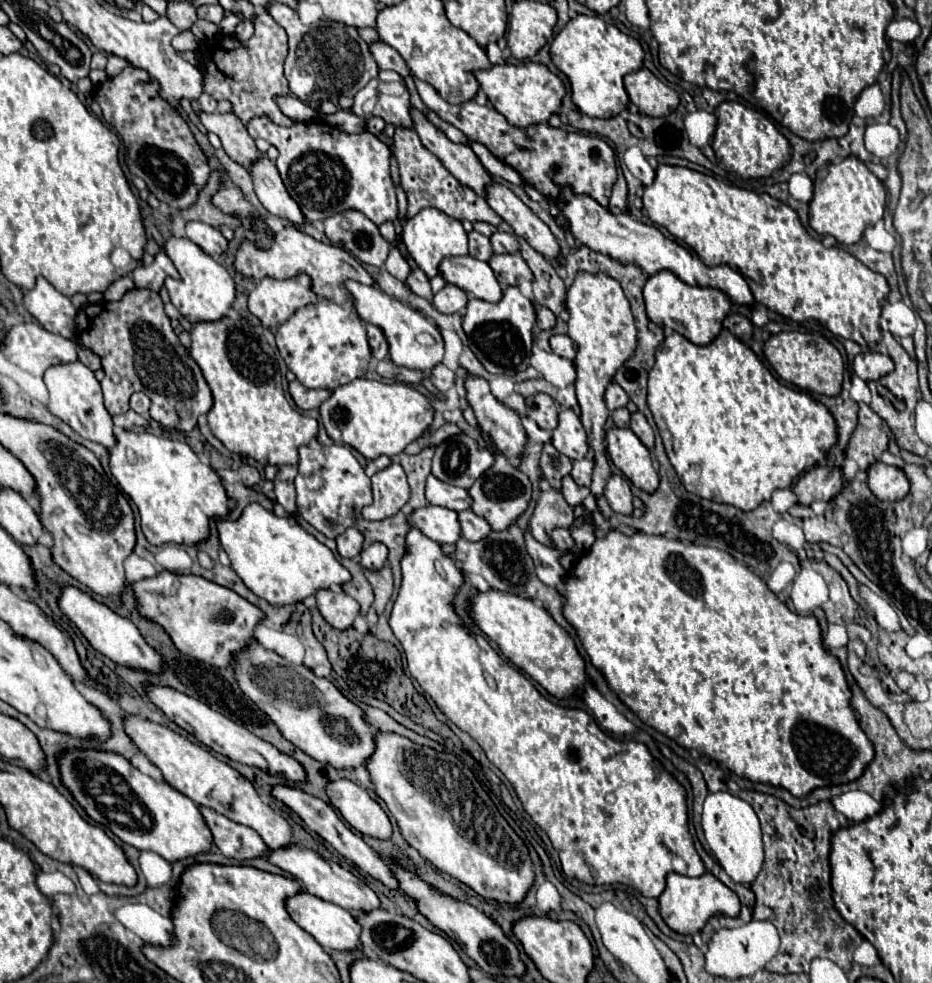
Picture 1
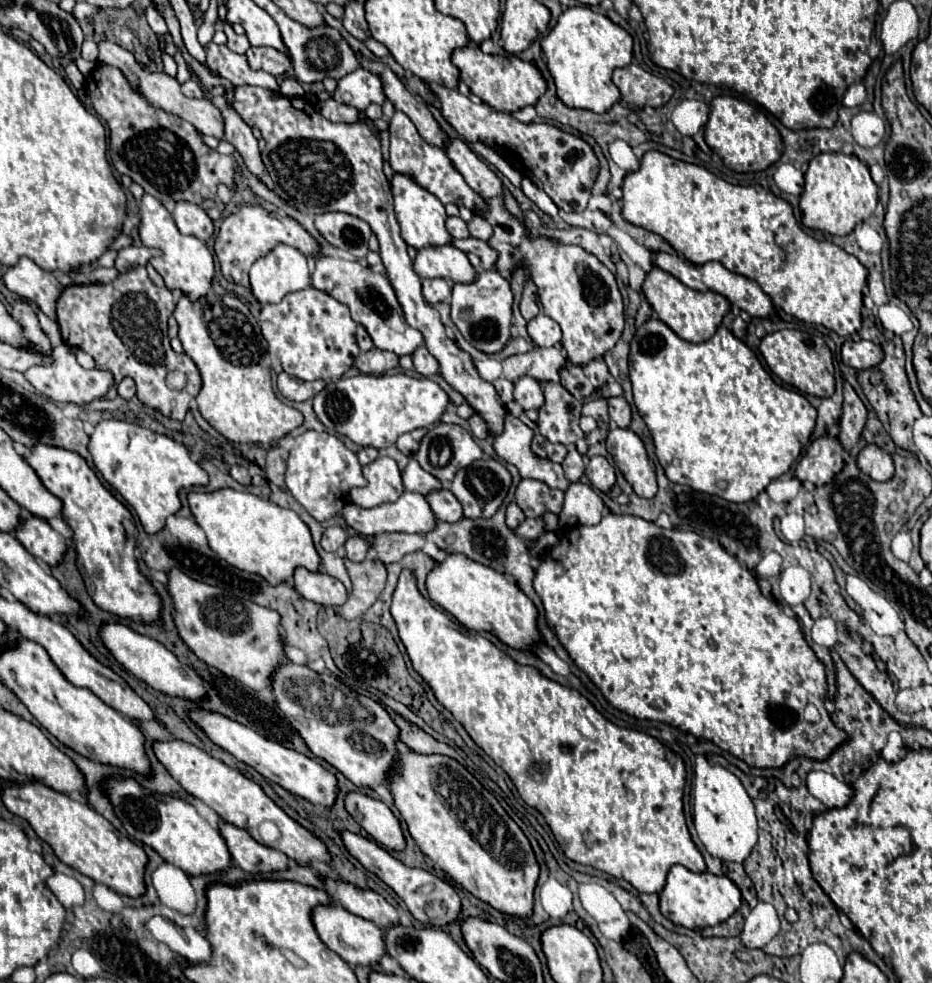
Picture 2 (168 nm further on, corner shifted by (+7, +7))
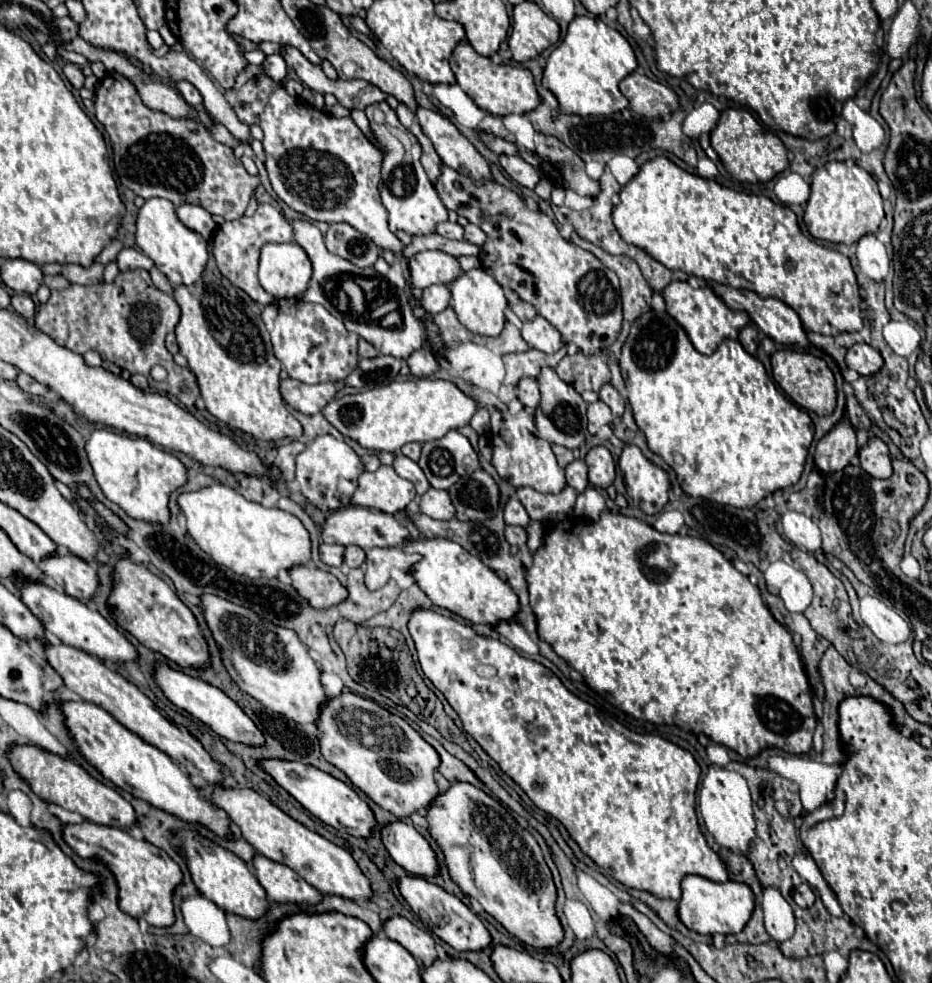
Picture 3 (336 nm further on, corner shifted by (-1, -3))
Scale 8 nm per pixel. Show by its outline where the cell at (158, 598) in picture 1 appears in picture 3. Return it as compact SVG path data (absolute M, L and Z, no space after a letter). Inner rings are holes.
M203 595L203 615L215 641L223 651L223 663L235 683L263 703L267 709L285 715L295 723L315 725L321 707L331 699L321 683L321 669L309 657L297 633L263 621L255 611L215 595Z

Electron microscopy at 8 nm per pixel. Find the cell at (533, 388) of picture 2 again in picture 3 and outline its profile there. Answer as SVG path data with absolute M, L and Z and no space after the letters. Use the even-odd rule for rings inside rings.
M533 377L519 379L519 383L517 383L517 397L519 397L519 401L525 407L535 409L537 403L539 403L539 387L537 387L537 381Z

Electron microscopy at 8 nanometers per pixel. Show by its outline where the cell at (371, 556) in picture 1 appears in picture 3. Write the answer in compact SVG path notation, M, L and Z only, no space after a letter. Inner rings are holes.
M349 545L349 547L345 547L343 561L345 561L349 567L361 567L361 565L365 563L365 551L363 551L361 547Z

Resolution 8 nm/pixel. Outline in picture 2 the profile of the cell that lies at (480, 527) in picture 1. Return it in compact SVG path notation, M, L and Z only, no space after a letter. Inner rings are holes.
M439 489L439 491L429 493L427 501L429 501L429 505L439 521L457 523L463 519L461 503L457 501L457 497L453 497L453 493L449 489Z

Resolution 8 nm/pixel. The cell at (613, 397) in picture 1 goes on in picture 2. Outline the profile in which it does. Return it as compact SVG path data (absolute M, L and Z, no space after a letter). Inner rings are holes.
M595 359L587 367L575 367L567 361L561 369L561 385L581 401L601 389L607 383L609 375L611 373L603 359Z

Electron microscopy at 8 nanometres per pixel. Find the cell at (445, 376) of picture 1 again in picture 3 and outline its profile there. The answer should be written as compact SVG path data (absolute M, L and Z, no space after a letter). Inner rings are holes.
M425 349L413 351L413 355L407 357L407 365L409 365L411 375L415 375L415 377L429 377L439 369L435 357Z

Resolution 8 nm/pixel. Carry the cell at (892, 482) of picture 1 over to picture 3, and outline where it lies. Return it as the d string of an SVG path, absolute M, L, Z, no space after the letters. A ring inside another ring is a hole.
M879 437L869 439L865 447L859 449L859 461L861 467L875 479L887 479L893 473L889 449Z

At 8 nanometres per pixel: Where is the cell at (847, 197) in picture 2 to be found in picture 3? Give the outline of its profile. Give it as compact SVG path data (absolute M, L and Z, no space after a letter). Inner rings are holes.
M853 160L829 161L815 169L811 179L811 197L805 207L803 223L807 231L821 241L857 243L863 235L875 233L883 219L883 199L871 175Z

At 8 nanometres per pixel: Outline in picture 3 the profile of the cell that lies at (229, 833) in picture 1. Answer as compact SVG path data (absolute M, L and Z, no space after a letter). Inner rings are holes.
M255 855L253 867L257 871L259 883L275 903L317 905L323 901L323 895L287 865L275 863L263 855Z

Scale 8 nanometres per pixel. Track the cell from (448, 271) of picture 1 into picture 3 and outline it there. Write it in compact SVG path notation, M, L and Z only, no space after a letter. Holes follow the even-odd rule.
M421 251L407 259L409 283L417 289L441 283L447 285L461 275L461 267L453 255L443 251Z

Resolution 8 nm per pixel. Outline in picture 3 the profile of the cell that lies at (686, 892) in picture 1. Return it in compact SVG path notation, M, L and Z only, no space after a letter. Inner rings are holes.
M687 875L681 883L683 897L679 901L679 917L681 921L701 935L715 935L715 933L739 933L751 919L753 907L755 907L755 895L749 885L727 881L727 883L715 883L701 875Z

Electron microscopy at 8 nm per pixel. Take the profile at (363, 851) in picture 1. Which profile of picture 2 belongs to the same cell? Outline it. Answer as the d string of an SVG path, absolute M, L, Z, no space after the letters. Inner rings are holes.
M341 831L341 841L345 845L345 849L371 873L375 873L381 881L385 881L405 903L407 903L407 909L411 911L411 915L425 923L425 925L433 925L433 927L441 927L449 921L455 921L459 911L461 911L461 899L457 895L457 891L447 883L443 881L441 877L429 873L429 871L423 871L423 869L411 869L411 867L405 867L401 861L397 861L389 851L381 849L375 841L371 839L365 839L357 833L349 833L349 831Z

